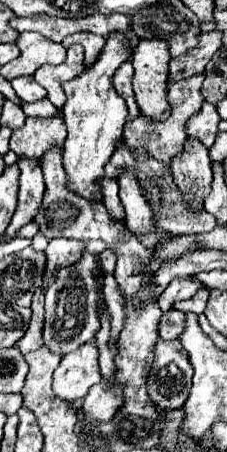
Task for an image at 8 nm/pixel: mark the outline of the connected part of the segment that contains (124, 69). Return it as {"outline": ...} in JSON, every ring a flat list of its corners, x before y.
{"outline":[[125,61,125,63,117,69,117,73,115,73,115,77,113,77,113,87,117,89,117,93,119,93,119,95,125,99,125,103,127,103,129,121,141,117,141,109,139,109,139,105,137,105,137,101,135,101,135,97,133,97,133,89,131,89,131,77,133,77,131,61]]}

